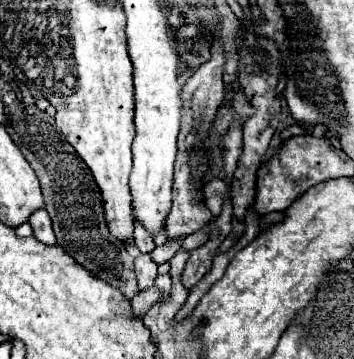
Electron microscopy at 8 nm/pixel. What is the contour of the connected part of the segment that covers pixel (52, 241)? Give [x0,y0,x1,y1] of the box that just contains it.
[30,209,56,245]

